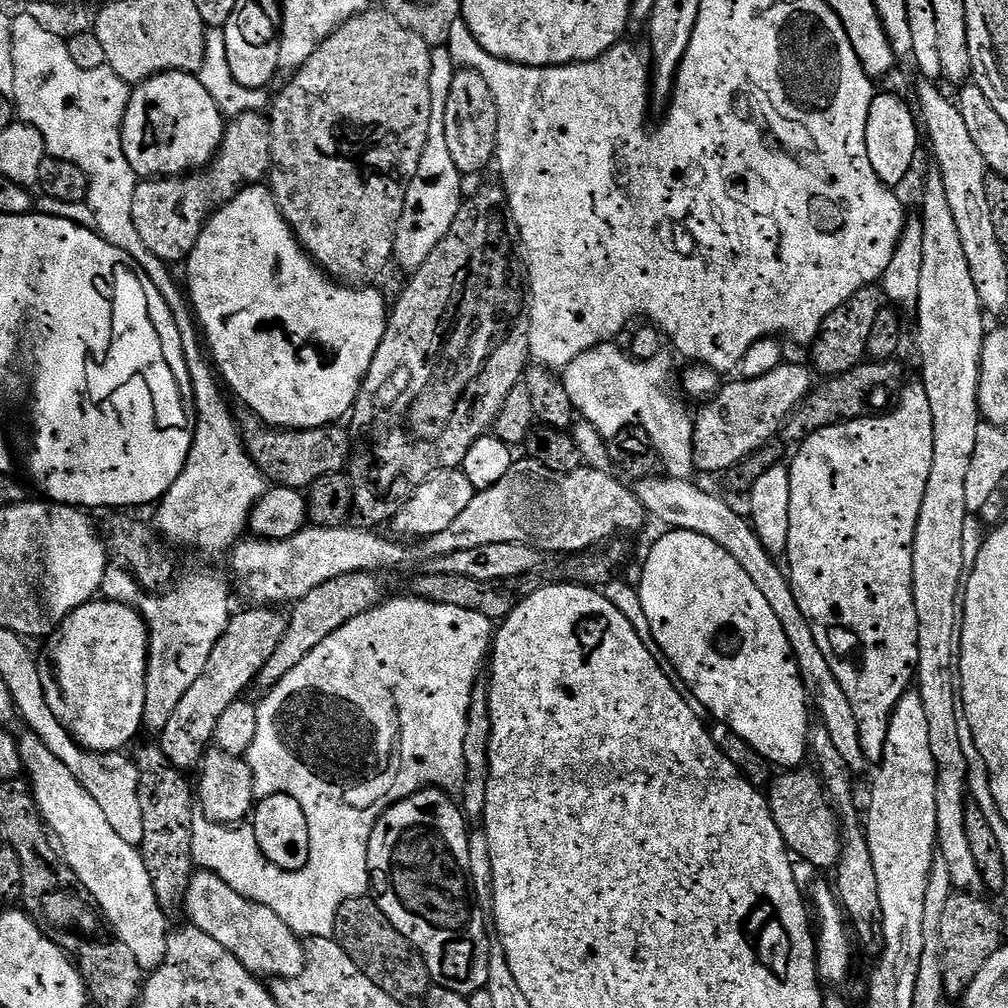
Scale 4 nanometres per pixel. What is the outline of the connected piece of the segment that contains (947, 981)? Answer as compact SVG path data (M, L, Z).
M968 890L953 891L952 897L942 906L942 918L938 922L940 939L940 966L945 997L963 997L965 989L986 966L986 958L1002 947L1000 940L1000 916L984 900Z

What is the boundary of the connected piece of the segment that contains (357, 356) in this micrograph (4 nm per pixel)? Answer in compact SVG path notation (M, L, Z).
M249 186L240 189L240 193L234 197L228 204L221 204L211 216L208 217L208 223L204 225L202 234L198 238L198 242L194 246L194 250L188 257L186 257L186 265L188 264L188 288L186 284L186 295L191 303L192 311L196 317L196 323L202 333L203 339L206 341L207 351L210 353L210 359L218 373L219 379L226 385L227 391L233 397L237 396L241 400L243 407L252 411L258 418L265 421L275 429L312 429L318 427L326 427L328 425L335 425L337 422L343 421L344 416L347 417L353 406L356 405L356 399L360 393L360 387L364 385L366 374L370 370L370 362L374 362L374 354L378 354L378 346L382 342L382 338L386 334L386 326L388 325L388 313L390 311L389 305L384 305L384 296L378 289L372 288L376 286L341 286L337 281L333 280L331 276L327 275L323 268L312 259L311 256L305 252L296 235L292 232L292 227L284 221L284 215L278 210L276 200L272 197L272 189L268 186Z

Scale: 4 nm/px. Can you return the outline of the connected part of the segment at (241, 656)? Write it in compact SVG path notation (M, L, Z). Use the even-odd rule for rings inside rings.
M248 606L245 612L237 611L231 616L224 625L222 638L218 638L206 662L199 665L198 671L191 677L192 685L181 694L180 701L173 706L172 713L169 714L168 721L165 722L164 729L160 732L158 747L164 751L169 762L181 772L188 774L191 773L191 768L201 767L206 756L204 751L207 750L208 744L210 748L215 741L218 722L222 719L222 714L226 714L226 710L230 710L230 706L234 706L234 702L247 693L244 692L247 688L251 689L255 685L257 674L266 666L266 662L270 662L274 650L278 650L278 642L282 642L288 630L285 613L280 612L283 611L272 606Z

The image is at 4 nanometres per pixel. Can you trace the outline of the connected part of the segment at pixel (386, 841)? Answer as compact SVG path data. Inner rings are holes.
M427 787L386 809L370 834L368 870L370 892L377 906L390 918L394 930L416 947L426 962L433 985L469 997L488 987L490 924L470 878L470 824L461 805L452 800L455 799L449 793Z

